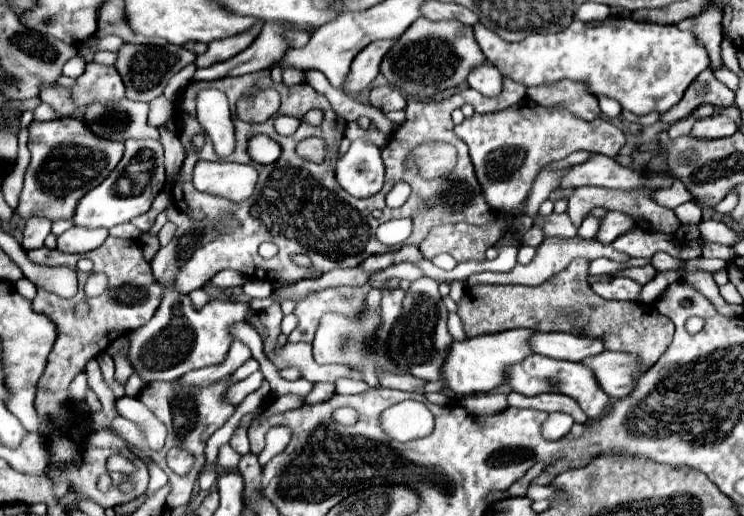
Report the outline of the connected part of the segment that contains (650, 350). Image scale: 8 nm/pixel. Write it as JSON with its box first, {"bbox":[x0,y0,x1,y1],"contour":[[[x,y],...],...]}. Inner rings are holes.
{"bbox":[459,259,675,363],"contour":[[[575,259],[565,271],[537,287],[475,285],[473,289],[465,289],[465,297],[459,303],[459,317],[463,319],[467,337],[499,333],[517,327],[535,331],[565,331],[601,337],[605,347],[611,351],[637,353],[645,363],[657,363],[657,359],[671,345],[675,333],[671,319],[659,315],[653,305],[635,301],[607,301],[595,295],[587,285],[587,265],[589,261]]]}

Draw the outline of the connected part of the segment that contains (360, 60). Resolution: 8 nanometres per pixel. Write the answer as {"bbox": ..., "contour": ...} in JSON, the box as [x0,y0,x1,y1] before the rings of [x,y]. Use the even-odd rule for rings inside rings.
{"bbox":[345,41,395,95],"contour":[[[373,41],[355,55],[355,61],[351,63],[351,71],[345,83],[347,95],[359,95],[371,85],[371,81],[379,75],[379,63],[383,61],[391,45],[395,45],[395,41]]]}

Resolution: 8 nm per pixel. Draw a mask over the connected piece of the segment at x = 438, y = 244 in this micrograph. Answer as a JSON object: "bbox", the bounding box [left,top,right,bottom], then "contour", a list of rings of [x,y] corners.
{"bbox":[421,215,513,261],"contour":[[[499,215],[499,219],[487,227],[475,227],[469,223],[455,223],[435,227],[427,239],[421,243],[421,253],[427,259],[433,259],[439,253],[449,253],[457,261],[485,259],[485,249],[493,247],[501,239],[513,219],[509,215]]]}

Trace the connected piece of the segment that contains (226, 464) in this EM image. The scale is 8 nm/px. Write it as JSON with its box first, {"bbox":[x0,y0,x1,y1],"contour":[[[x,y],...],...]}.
{"bbox":[217,445,241,471],"contour":[[[225,445],[225,447],[221,447],[221,451],[219,451],[219,461],[217,461],[217,463],[219,463],[219,467],[221,467],[223,471],[235,471],[239,459],[241,459],[241,455],[235,453],[229,445]]]}

